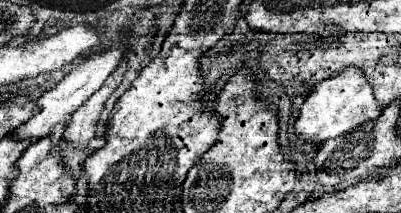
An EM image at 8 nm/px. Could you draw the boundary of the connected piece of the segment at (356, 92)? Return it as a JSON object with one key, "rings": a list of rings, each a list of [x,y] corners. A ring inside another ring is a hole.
{"rings":[[[347,68],[345,72],[319,82],[313,92],[307,96],[299,110],[299,118],[295,122],[295,132],[301,140],[311,144],[313,148],[319,148],[325,140],[339,138],[355,128],[359,128],[365,122],[377,120],[381,114],[381,106],[373,98],[373,88],[365,80],[359,68]]]}

